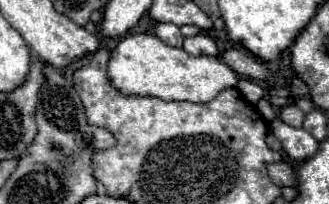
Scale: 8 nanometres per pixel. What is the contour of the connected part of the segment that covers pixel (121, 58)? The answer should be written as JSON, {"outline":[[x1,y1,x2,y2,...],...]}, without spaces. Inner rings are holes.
{"outline":[[152,34,126,36,114,50,108,66,112,84,122,94,156,96,162,100,186,100,186,102,210,102,226,88,236,88,238,76,214,56,190,56,182,48,164,44]]}

